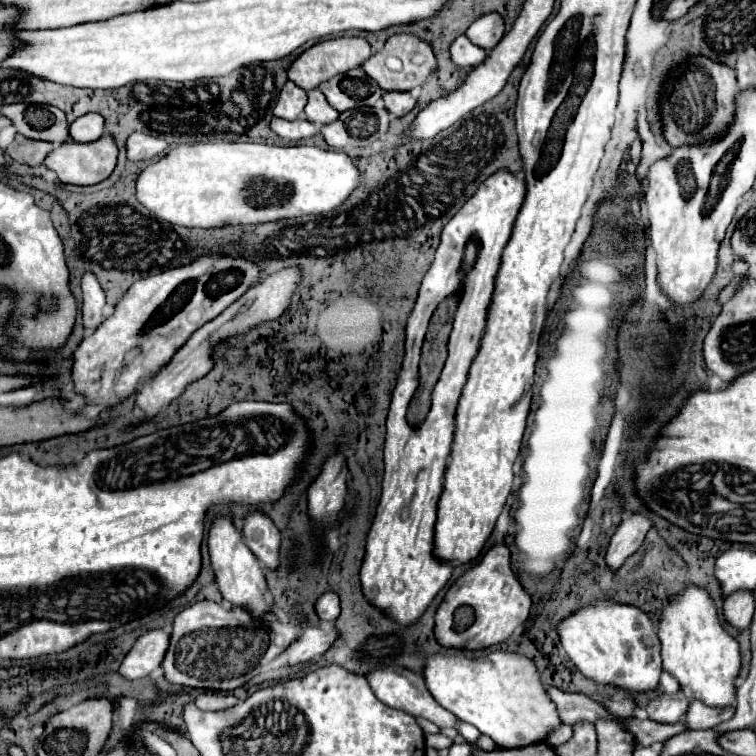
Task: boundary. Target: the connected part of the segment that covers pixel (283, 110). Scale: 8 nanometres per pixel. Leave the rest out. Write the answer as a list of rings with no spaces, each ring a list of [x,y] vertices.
[[[287,81],[281,89],[281,95],[279,95],[275,107],[273,107],[273,115],[293,121],[303,115],[305,103],[307,103],[307,93],[303,89],[299,89],[295,83]]]

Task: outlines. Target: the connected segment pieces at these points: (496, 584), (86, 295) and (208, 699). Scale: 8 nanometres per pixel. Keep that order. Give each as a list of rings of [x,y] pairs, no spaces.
[[[505,543],[489,547],[449,589],[435,615],[435,637],[445,647],[485,649],[505,641],[531,611],[533,599],[511,569],[511,555]]]
[[[87,271],[83,275],[83,327],[87,331],[95,331],[103,321],[103,307],[105,307],[105,293],[97,283],[97,277]]]
[[[203,691],[195,697],[197,707],[203,711],[221,711],[225,707],[233,707],[237,703],[237,697],[233,693],[217,693],[217,691]]]

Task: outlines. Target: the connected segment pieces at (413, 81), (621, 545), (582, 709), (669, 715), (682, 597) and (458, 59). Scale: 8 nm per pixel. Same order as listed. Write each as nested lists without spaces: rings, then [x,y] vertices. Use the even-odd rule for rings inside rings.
[[[397,33],[397,35],[391,35],[385,43],[385,47],[371,55],[363,65],[361,69],[373,79],[377,81],[377,85],[383,89],[383,91],[413,91],[415,87],[421,87],[427,77],[431,73],[437,71],[437,59],[433,55],[433,49],[427,41],[419,39],[417,35],[409,35],[409,33]]]
[[[633,513],[627,519],[623,519],[623,523],[617,527],[615,535],[611,537],[611,545],[607,549],[607,565],[617,571],[625,559],[637,551],[637,547],[643,543],[647,531],[651,527],[651,519],[641,515],[641,513]]]
[[[549,687],[547,693],[557,707],[561,723],[573,725],[573,723],[577,723],[577,719],[597,721],[597,717],[609,717],[609,713],[597,701],[593,701],[581,693],[567,693],[557,687]]]
[[[679,691],[675,695],[663,693],[663,695],[655,697],[653,701],[649,701],[649,705],[645,709],[649,713],[649,719],[653,719],[653,721],[675,723],[677,719],[685,717],[689,703],[691,703],[691,699],[687,697],[685,691]]]
[[[687,585],[679,593],[667,597],[667,605],[659,617],[657,635],[661,641],[663,669],[675,675],[681,687],[689,687],[693,697],[713,707],[723,707],[727,703],[735,705],[735,679],[741,667],[739,645],[719,619],[715,601],[703,587]]]
[[[459,35],[451,45],[451,59],[461,69],[471,69],[471,67],[475,67],[487,59],[487,51],[473,45],[465,35]]]

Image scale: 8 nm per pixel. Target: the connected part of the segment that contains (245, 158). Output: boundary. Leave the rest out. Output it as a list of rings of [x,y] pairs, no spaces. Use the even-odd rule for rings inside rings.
[[[195,143],[195,145],[179,145],[171,149],[165,157],[161,157],[157,163],[145,167],[141,175],[137,177],[137,201],[149,209],[153,215],[159,219],[171,223],[171,225],[181,225],[181,227],[223,227],[223,225],[257,225],[257,223],[267,223],[267,221],[279,221],[279,219],[295,219],[301,215],[321,215],[329,213],[335,207],[339,207],[357,187],[361,185],[361,171],[359,167],[349,159],[347,153],[343,151],[323,151],[317,147],[273,147],[273,145],[263,145],[263,143]]]

